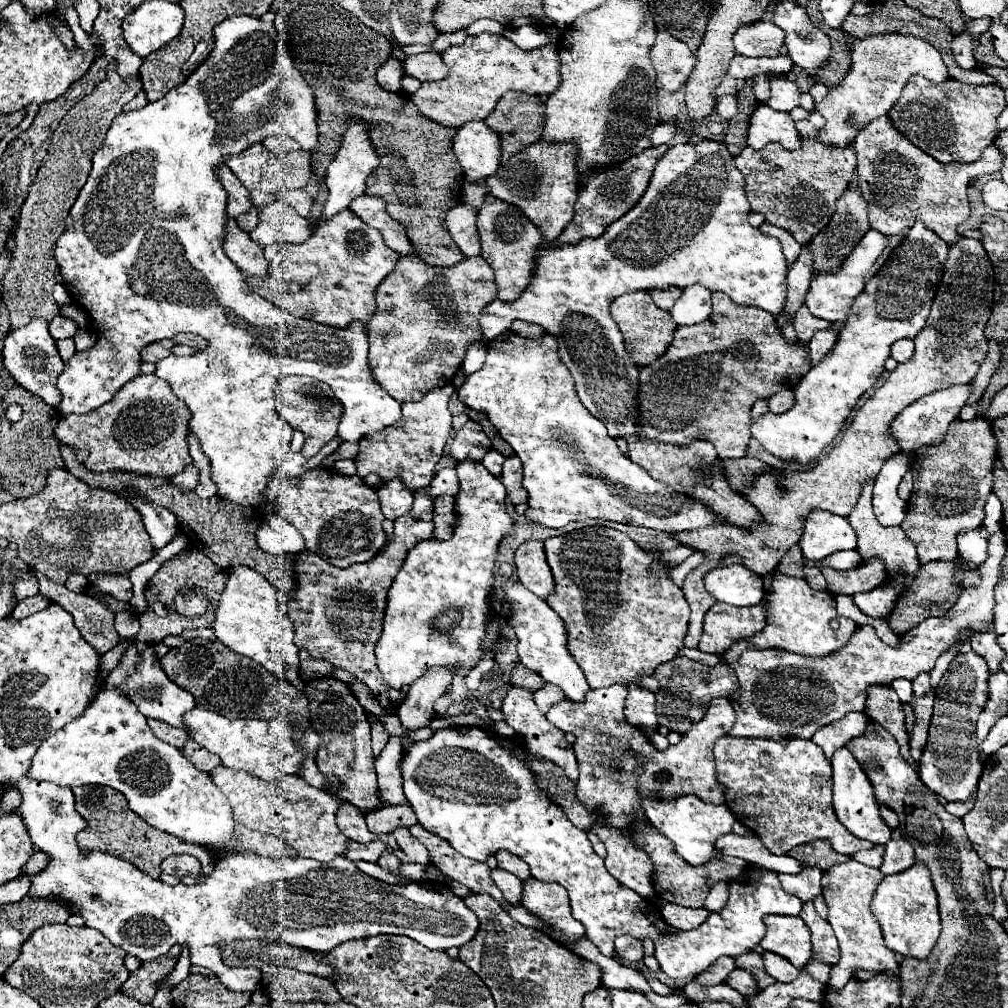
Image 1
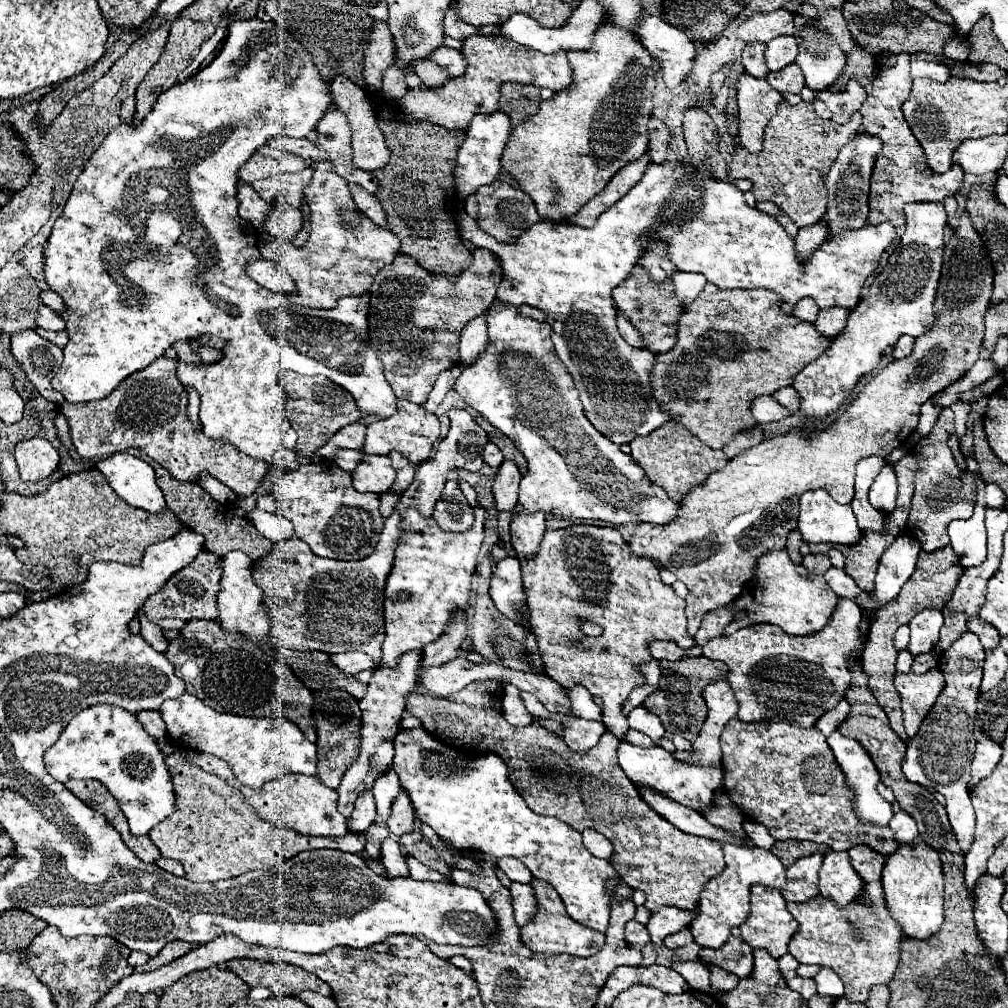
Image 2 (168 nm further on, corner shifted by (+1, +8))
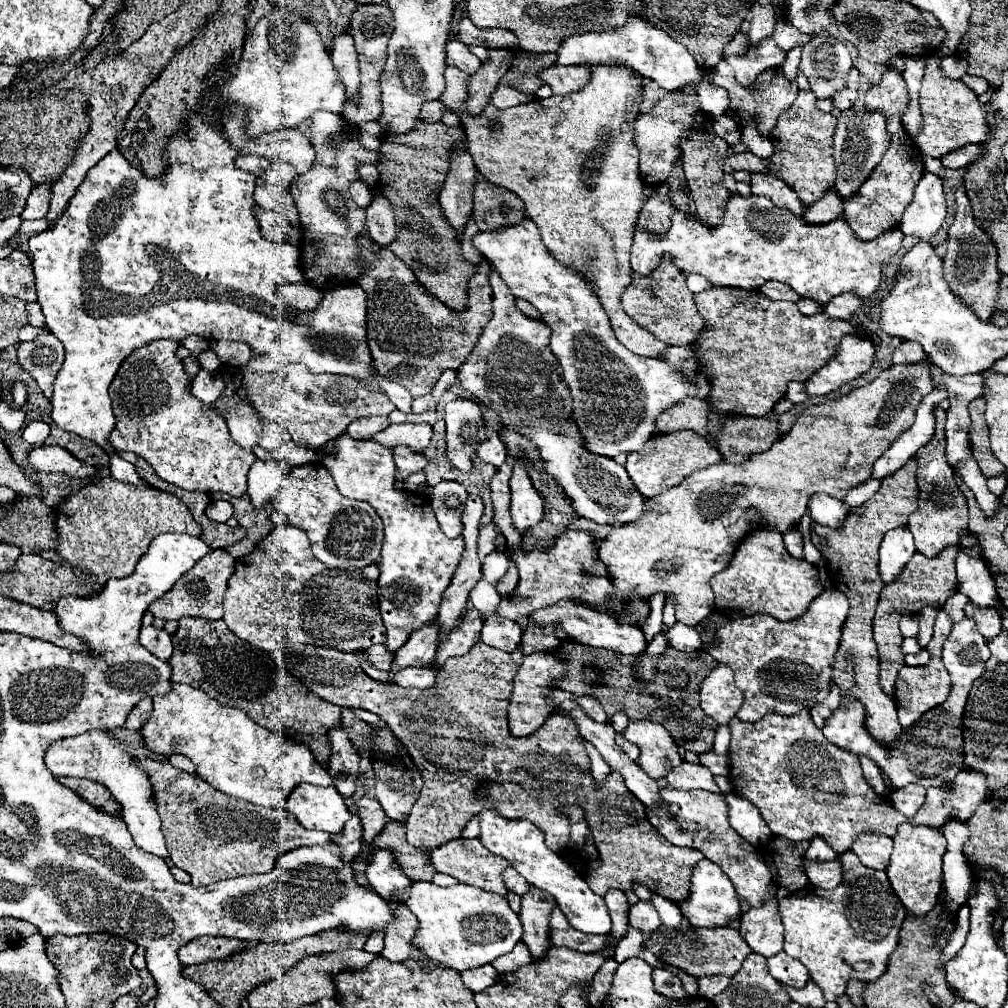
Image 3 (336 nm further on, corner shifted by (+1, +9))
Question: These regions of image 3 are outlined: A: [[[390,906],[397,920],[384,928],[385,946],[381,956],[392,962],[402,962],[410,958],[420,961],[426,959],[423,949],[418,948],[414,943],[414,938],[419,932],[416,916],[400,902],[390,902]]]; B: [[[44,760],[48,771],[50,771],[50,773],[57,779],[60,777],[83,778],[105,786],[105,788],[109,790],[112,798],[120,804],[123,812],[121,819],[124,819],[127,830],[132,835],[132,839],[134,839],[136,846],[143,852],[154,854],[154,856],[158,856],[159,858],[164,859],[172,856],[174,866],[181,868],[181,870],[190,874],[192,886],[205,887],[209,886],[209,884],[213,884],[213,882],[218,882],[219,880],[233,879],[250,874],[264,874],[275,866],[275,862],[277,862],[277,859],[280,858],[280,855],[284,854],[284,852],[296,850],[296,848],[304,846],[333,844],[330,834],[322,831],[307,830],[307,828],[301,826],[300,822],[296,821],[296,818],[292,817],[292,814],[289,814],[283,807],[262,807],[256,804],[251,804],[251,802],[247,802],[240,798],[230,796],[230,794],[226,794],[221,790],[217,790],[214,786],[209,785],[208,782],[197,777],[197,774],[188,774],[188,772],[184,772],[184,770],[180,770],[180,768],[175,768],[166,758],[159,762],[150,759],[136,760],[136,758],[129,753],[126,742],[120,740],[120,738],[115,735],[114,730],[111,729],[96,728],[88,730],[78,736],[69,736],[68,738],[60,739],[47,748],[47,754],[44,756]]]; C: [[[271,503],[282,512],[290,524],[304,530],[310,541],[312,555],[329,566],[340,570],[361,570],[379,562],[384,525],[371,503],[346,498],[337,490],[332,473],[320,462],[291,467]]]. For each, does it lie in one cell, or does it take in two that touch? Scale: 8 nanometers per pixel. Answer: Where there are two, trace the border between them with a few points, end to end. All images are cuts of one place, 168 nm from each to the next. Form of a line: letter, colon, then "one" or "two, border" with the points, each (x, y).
A: one
B: two, border (138, 760), (137, 764), (153, 785), (160, 832), (170, 855)
C: one

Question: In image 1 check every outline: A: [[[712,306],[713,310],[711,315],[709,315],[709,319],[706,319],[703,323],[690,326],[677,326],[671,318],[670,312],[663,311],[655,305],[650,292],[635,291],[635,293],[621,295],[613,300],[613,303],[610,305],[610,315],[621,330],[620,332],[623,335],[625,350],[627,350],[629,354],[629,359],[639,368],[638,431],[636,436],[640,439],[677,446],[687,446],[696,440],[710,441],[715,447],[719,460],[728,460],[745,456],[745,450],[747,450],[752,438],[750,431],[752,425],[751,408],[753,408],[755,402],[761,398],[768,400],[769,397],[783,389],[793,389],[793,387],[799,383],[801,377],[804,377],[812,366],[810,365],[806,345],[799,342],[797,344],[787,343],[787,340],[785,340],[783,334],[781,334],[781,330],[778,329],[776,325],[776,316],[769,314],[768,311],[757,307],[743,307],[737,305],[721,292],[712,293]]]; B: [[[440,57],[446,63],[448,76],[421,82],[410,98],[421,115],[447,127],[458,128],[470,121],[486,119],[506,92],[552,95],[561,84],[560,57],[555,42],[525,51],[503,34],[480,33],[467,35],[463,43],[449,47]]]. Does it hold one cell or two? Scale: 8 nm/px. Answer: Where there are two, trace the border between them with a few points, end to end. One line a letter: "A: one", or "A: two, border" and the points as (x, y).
A: two, border (678, 326), (673, 331), (673, 336), (663, 353), (639, 369)
B: one

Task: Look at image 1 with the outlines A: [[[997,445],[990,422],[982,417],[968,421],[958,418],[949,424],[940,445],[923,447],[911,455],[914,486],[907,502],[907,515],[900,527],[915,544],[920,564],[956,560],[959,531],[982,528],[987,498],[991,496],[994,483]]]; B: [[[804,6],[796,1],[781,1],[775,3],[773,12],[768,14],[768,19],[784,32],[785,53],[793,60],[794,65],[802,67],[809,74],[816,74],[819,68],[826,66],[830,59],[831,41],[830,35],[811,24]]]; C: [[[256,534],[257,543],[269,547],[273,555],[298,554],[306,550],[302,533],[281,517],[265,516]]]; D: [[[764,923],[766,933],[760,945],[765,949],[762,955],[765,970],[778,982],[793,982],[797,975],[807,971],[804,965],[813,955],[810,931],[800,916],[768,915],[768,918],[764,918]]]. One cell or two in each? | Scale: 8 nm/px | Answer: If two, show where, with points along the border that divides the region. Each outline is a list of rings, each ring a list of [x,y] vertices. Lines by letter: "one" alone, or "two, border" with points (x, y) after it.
A: one
B: one
C: one
D: two, border (765, 952), (768, 950), (781, 954), (795, 965), (803, 966)

